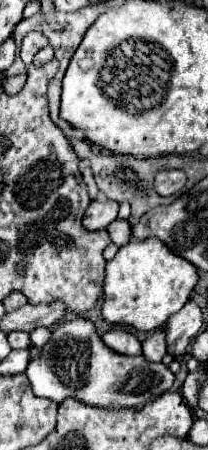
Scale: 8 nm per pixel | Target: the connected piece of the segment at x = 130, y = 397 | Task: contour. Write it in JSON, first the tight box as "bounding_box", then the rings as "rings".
{"bounding_box":[25,319,175,409],"rings":[[[67,319],[53,329],[51,339],[39,347],[39,355],[25,369],[37,397],[51,399],[57,405],[65,399],[77,399],[103,409],[135,409],[169,391],[175,381],[175,375],[163,363],[149,363],[141,355],[127,357],[109,349],[89,319]]]}

